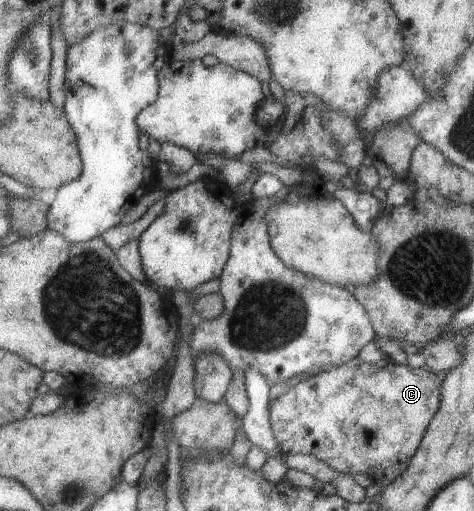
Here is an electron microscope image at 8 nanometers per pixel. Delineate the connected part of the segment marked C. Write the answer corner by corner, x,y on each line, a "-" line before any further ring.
355,357
341,366
332,368
328,372
319,373
297,383
276,401
271,402
270,421
272,422
272,429
274,430
277,440
280,442
284,457
303,453
304,455
311,455
317,457
319,460
325,461
341,473
353,475
357,473
369,474
377,483
379,483
382,478
389,478
391,481
394,481
408,470
409,463
413,456
416,455
425,433
428,431
429,425
435,418
437,411
440,410
441,379
441,374
438,375
438,373
427,369
425,366
412,368
411,366
396,364
395,361
390,358
376,363
370,363
361,361
361,358

